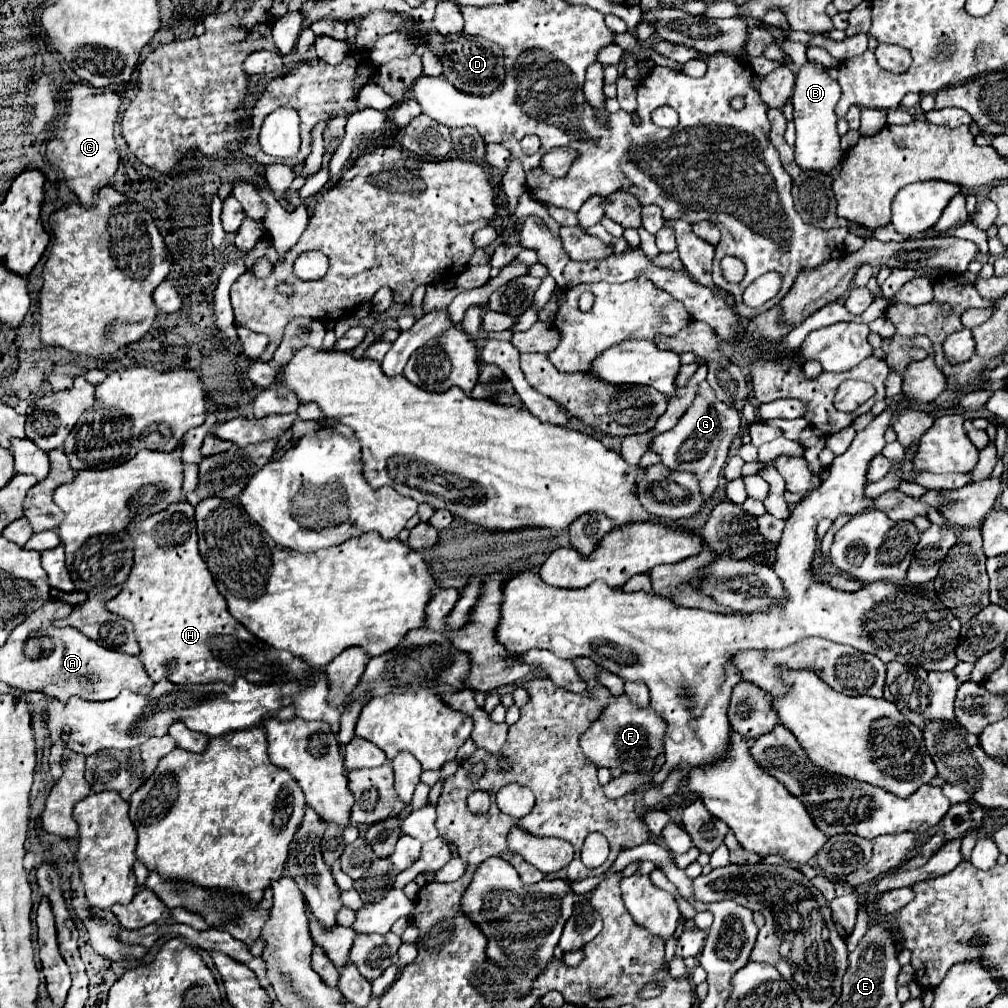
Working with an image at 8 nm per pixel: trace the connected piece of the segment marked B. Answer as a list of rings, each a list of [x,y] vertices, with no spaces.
[[[809,61],[795,79],[795,91],[791,103],[795,107],[795,127],[797,127],[797,141],[795,141],[795,163],[803,171],[817,171],[817,173],[831,173],[833,167],[841,161],[843,149],[839,145],[837,133],[837,115],[835,105],[841,97],[839,83],[827,75],[827,69],[819,63]]]

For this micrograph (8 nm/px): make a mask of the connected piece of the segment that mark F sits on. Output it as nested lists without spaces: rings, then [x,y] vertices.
[[[623,693],[623,695],[611,695],[611,701],[605,707],[605,711],[581,735],[581,749],[597,767],[607,767],[607,769],[621,767],[623,771],[647,773],[653,769],[653,763],[659,751],[663,749],[663,737],[665,737],[665,723],[659,721],[651,705],[647,709],[637,707]]]

